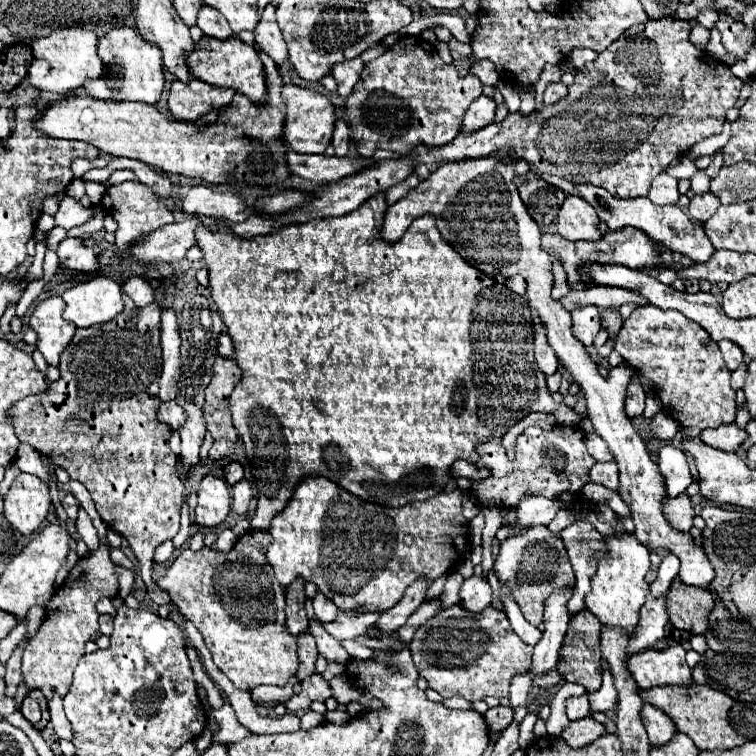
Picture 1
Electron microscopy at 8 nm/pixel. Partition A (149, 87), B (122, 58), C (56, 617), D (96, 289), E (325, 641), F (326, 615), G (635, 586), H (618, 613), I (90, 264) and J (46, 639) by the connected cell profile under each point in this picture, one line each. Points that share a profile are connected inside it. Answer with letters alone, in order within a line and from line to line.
A B
C J
D
E
F
G H
I

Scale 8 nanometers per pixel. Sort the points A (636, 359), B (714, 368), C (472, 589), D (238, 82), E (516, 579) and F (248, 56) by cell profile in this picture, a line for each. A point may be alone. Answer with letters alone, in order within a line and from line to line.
A B
C
D F
E

